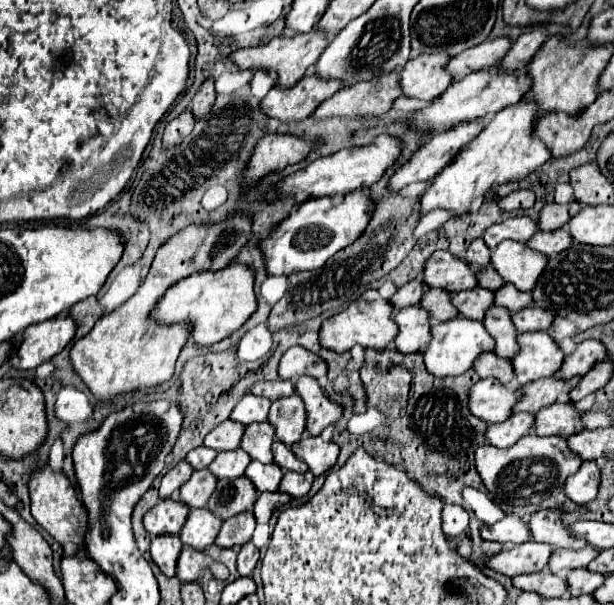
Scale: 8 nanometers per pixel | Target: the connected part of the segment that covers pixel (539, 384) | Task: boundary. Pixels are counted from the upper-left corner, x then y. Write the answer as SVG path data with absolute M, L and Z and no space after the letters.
M540 378L530 384L520 386L522 396L512 406L512 412L528 412L536 414L538 410L554 404L554 402L566 402L566 394L578 384L578 378L572 380L556 380L556 378Z

